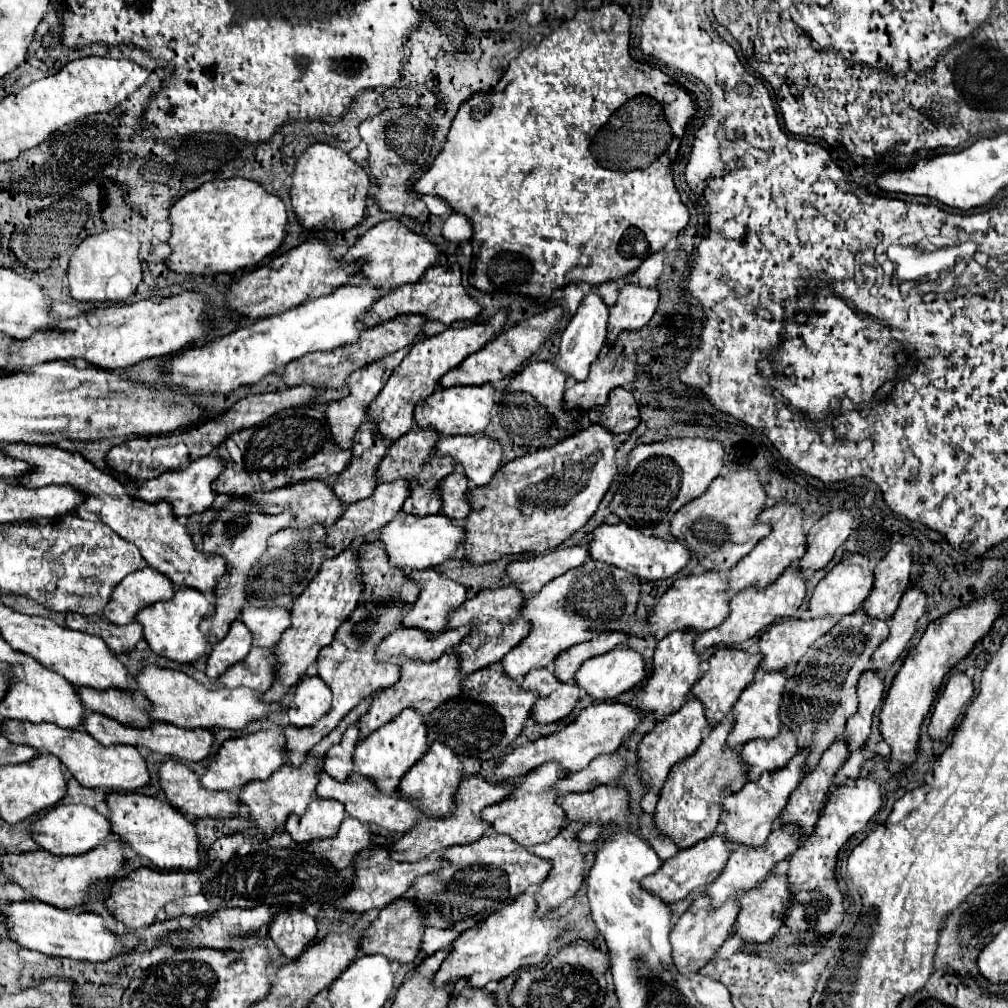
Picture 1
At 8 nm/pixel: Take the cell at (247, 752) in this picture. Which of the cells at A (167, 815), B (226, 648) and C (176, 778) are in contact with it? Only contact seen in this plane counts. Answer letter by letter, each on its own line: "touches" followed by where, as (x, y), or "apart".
A: apart
B: apart
C: touches (213, 789)

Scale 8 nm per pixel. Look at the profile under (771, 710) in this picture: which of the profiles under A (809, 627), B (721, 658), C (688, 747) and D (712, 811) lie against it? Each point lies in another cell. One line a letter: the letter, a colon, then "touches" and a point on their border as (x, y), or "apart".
A: touches (773, 669)
B: touches (742, 691)
C: apart
D: touches (729, 734)

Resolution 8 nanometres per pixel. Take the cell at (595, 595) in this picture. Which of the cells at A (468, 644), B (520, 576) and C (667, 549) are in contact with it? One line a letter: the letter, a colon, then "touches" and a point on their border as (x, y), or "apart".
A: touches (527, 634)
B: touches (559, 575)
C: touches (616, 567)

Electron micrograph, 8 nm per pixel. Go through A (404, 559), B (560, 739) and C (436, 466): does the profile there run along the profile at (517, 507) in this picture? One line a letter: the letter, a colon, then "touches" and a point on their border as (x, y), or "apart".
A: touches (466, 534)
B: apart
C: apart

